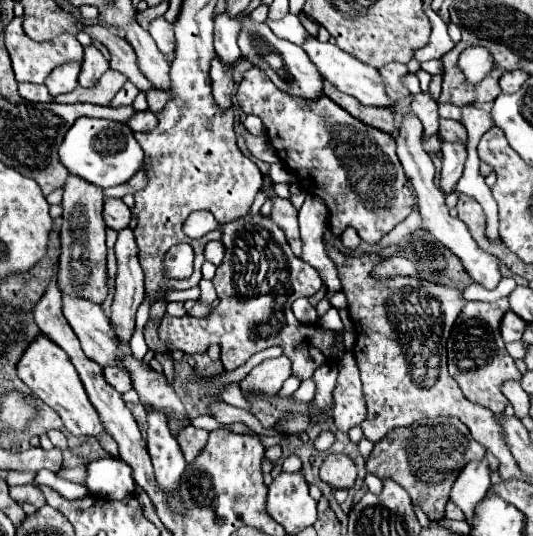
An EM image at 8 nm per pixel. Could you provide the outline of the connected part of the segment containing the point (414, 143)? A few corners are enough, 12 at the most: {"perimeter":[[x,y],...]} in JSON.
{"perimeter":[[406,111],[396,155],[428,229],[460,257],[470,277],[492,289],[498,259],[478,249],[466,225],[452,219],[434,165],[424,125]]}

